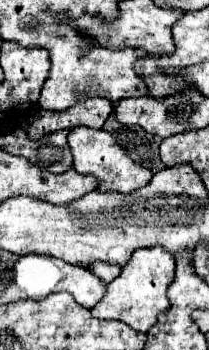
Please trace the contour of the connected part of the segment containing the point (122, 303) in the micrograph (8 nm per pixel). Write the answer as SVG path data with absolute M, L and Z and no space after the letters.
M144 247L144 249L138 249L130 257L130 263L126 263L126 271L122 271L108 285L106 295L92 307L92 315L98 317L98 319L116 319L116 321L122 321L122 323L130 325L132 329L146 333L156 323L158 313L162 313L162 311L166 311L170 307L166 291L168 291L172 281L174 281L174 257L168 251L162 251L162 247Z

